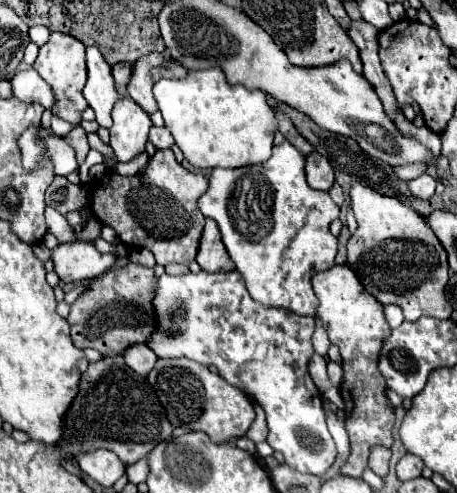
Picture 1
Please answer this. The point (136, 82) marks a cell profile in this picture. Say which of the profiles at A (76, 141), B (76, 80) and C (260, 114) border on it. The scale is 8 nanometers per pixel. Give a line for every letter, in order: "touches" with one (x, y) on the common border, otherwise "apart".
A: apart
B: apart
C: touches (161, 79)

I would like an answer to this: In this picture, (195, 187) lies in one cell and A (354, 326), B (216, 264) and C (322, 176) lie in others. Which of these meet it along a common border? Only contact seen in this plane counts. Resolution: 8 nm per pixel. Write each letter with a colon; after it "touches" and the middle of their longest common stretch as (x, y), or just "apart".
A: apart
B: touches (199, 239)
C: apart

